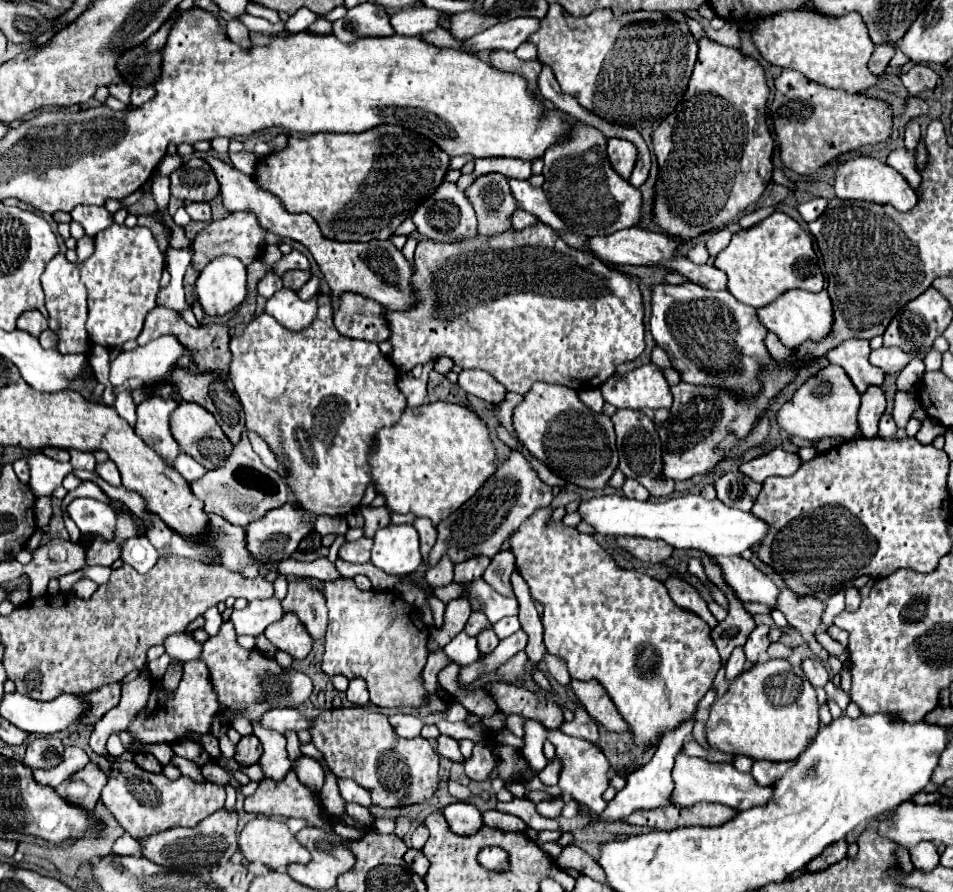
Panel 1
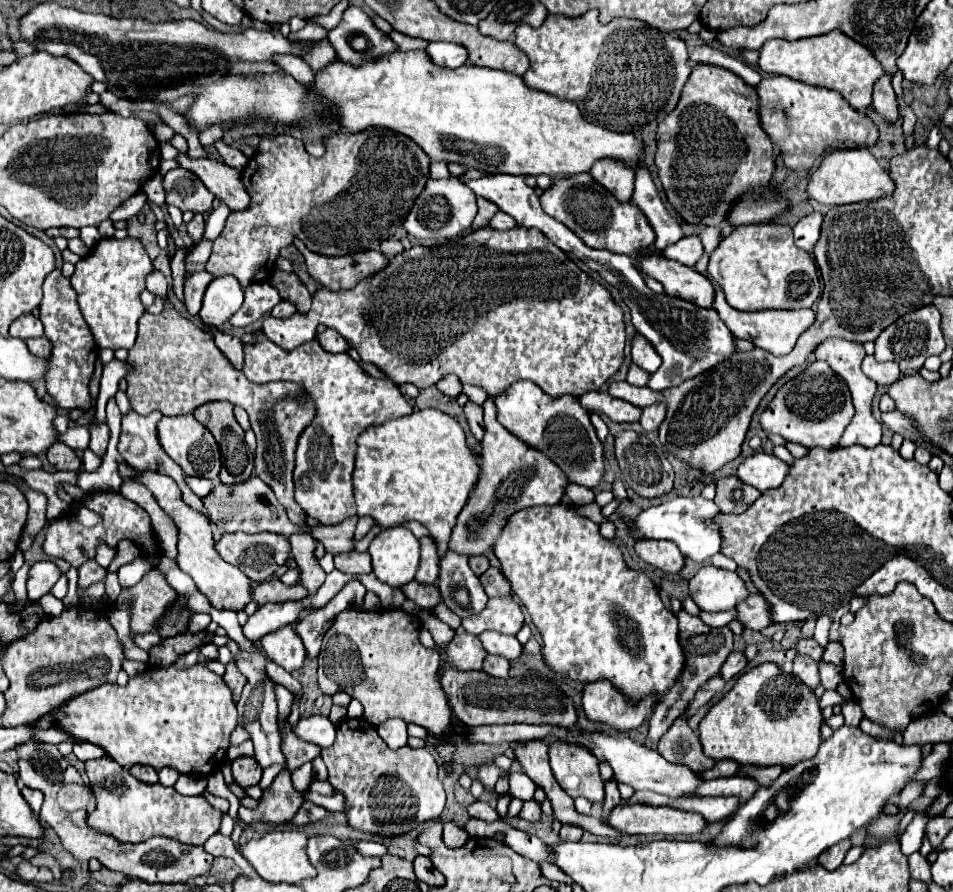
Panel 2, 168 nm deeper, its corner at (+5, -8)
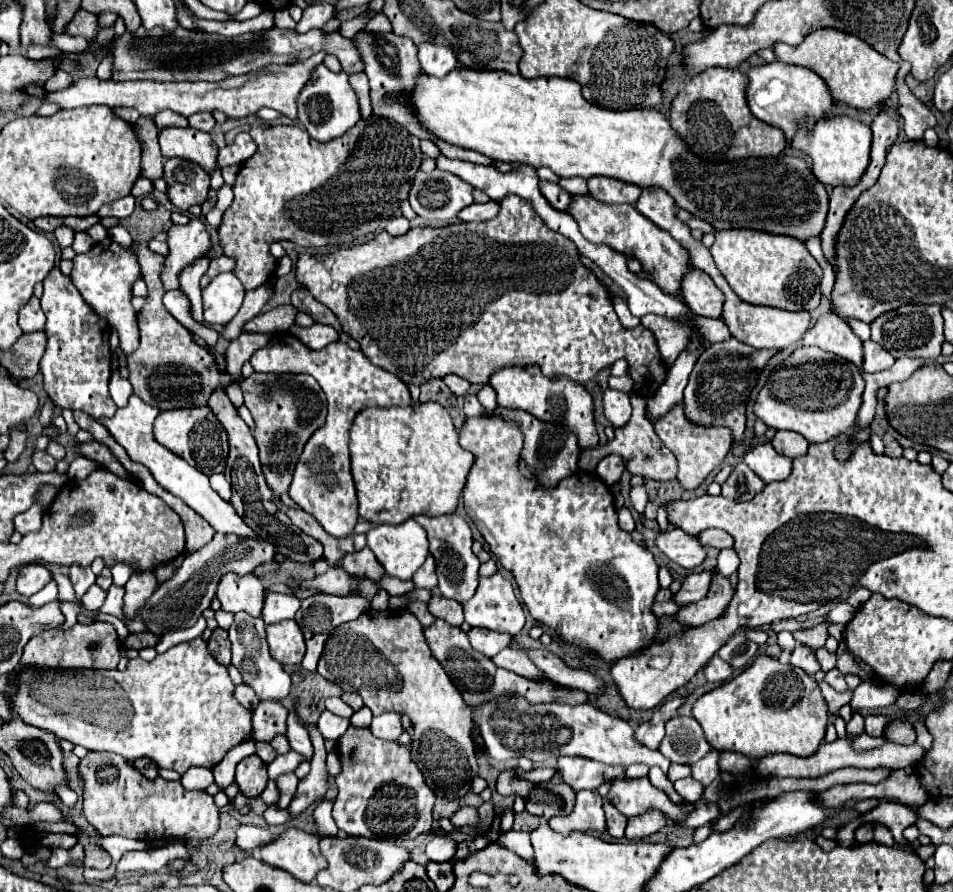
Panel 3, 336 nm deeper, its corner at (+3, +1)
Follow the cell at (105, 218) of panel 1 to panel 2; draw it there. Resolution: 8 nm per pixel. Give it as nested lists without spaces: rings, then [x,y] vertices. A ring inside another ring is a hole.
[[[83,226],[83,228],[79,228],[79,238],[85,242],[85,246],[91,250],[99,240],[101,240],[101,236],[99,236],[99,230],[95,228],[95,226]]]

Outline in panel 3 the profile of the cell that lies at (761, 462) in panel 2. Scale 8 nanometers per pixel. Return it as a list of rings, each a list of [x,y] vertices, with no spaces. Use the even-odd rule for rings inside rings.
[[[761,443],[743,455],[743,461],[753,469],[765,483],[785,481],[791,475],[791,459],[779,455],[771,443]]]

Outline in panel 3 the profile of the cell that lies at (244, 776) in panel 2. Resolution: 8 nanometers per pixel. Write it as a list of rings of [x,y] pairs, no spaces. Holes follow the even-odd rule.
[[[249,755],[239,761],[235,781],[245,797],[259,797],[267,785],[267,765],[257,755]]]

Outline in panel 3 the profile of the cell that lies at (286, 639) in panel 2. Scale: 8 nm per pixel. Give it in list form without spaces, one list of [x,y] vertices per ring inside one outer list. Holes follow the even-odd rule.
[[[295,621],[267,625],[267,643],[271,657],[281,665],[299,665],[305,655],[305,639]]]

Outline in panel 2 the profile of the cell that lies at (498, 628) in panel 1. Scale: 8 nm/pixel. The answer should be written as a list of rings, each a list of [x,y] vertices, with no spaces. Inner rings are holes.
[[[491,598],[479,616],[461,620],[461,626],[471,634],[497,630],[501,634],[517,634],[523,624],[521,608],[511,598]]]

